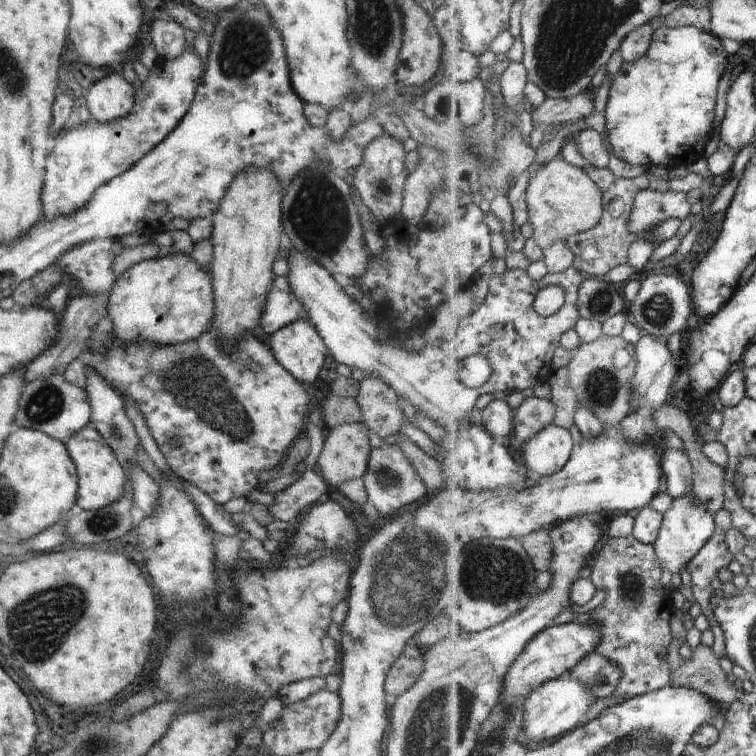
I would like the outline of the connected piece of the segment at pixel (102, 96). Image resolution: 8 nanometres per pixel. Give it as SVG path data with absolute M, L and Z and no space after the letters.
M117 72L108 73L88 90L85 105L93 121L112 122L124 118L132 110L135 92L124 76L118 76Z

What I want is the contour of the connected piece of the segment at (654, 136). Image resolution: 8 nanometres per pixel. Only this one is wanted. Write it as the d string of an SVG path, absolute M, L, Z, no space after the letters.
M697 26L659 27L646 56L638 58L636 62L624 63L612 80L610 98L605 110L609 145L616 157L630 164L642 164L647 168L660 165L669 170L687 168L705 158L706 148L715 135L714 122L717 122L722 78L730 64L731 54L726 50L722 39L717 34Z

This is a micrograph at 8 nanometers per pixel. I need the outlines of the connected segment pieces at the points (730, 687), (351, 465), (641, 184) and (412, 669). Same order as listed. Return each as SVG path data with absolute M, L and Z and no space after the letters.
M700 644L693 650L690 659L673 672L672 684L698 690L709 699L731 706L740 700L744 691L736 688L737 684L730 680L718 659L719 656L713 647Z
M363 422L343 424L336 428L325 430L323 448L317 459L318 468L322 472L324 482L330 489L339 489L342 482L362 478L367 472L368 458L373 447L370 445L371 430Z
M572 137L567 141L564 145L562 155L570 164L586 170L594 179L594 182L597 182L598 186L601 186L605 194L606 210L602 222L596 226L596 228L588 230L588 232L574 235L567 243L574 251L574 254L576 254L575 267L579 271L587 273L588 276L591 275L592 277L607 277L606 274L613 268L616 268L616 266L629 264L630 248L632 248L642 236L650 234L650 232L634 234L634 231L630 230L630 218L633 217L637 194L640 194L642 190L648 189L658 190L658 192L668 192L668 190L671 190L670 181L666 176L654 176L654 174L648 174L647 172L634 179L618 178L610 168L592 166L592 164L582 156L582 151L578 148L578 140L576 140L576 137Z
M404 654L400 655L386 675L386 696L395 699L398 695L406 692L418 680L422 670L424 670L422 657L412 660Z

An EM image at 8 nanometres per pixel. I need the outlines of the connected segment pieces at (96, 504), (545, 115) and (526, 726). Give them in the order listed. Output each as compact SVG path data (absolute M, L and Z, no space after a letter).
M86 425L72 438L67 438L64 446L77 468L78 492L75 504L84 511L96 511L122 498L122 494L126 492L127 473L97 430Z
M593 90L568 100L547 97L543 104L533 111L535 124L550 128L554 124L578 122L588 118L596 111L594 98Z
M574 678L553 680L542 688L534 690L534 694L526 700L521 730L530 736L530 740L540 742L541 745L554 742L560 739L562 734L567 735L582 725L580 722L585 720L596 702L598 702L598 695L594 687L584 686Z

